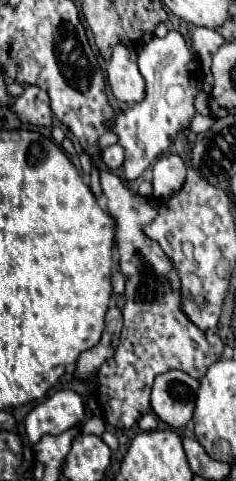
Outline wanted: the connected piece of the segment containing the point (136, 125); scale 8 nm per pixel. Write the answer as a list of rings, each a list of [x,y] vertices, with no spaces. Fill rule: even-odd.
[[[169,31],[163,39],[153,37],[141,49],[139,67],[141,75],[145,75],[147,81],[147,95],[141,103],[117,113],[117,119],[111,127],[111,131],[119,135],[119,145],[125,149],[123,171],[127,181],[139,179],[143,171],[157,161],[159,153],[165,153],[169,149],[173,137],[189,127],[195,115],[193,99],[201,87],[199,59],[191,55],[183,35],[179,35],[177,31]]]

